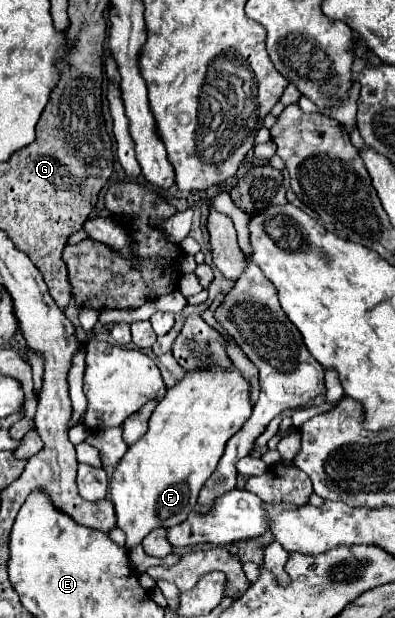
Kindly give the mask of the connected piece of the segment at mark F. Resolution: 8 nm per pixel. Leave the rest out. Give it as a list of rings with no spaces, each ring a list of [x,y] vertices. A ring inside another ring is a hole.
[[[231,365],[229,369],[225,369],[225,367],[217,367],[217,369],[215,369],[215,367],[205,367],[205,369],[197,369],[197,371],[187,371],[187,375],[185,375],[181,381],[177,381],[175,387],[167,389],[165,397],[159,401],[157,409],[153,411],[153,415],[151,415],[151,419],[149,419],[149,429],[147,429],[147,433],[145,433],[137,443],[133,443],[133,445],[127,449],[127,453],[121,457],[119,465],[115,467],[113,477],[111,477],[111,483],[109,483],[109,485],[111,485],[111,501],[113,501],[113,507],[115,507],[115,513],[117,513],[117,527],[127,535],[127,543],[125,543],[127,549],[139,545],[139,543],[143,541],[143,537],[149,535],[149,531],[153,531],[153,529],[157,529],[157,527],[169,529],[169,527],[173,527],[173,525],[177,525],[177,523],[183,523],[183,521],[187,519],[189,511],[191,511],[193,505],[197,503],[197,495],[199,495],[203,483],[205,483],[205,481],[211,477],[211,473],[215,471],[215,467],[217,467],[217,463],[219,463],[219,459],[221,459],[221,455],[223,455],[225,443],[243,427],[243,423],[251,417],[251,411],[253,411],[251,385],[245,381],[245,377],[241,375],[241,371],[239,371],[235,365]]]

